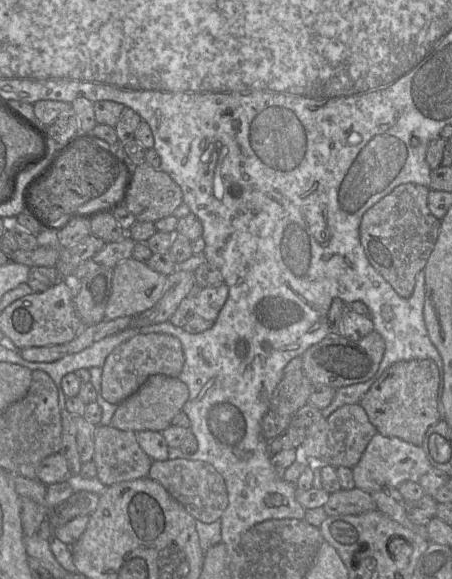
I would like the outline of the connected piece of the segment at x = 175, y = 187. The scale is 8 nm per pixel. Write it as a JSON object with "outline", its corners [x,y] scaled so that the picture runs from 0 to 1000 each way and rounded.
{"outline":[[[314,280],[294,295],[296,309],[279,358],[303,382],[343,385],[358,377],[385,371],[387,363],[407,351],[398,321],[361,294],[341,292],[323,280]]]}

